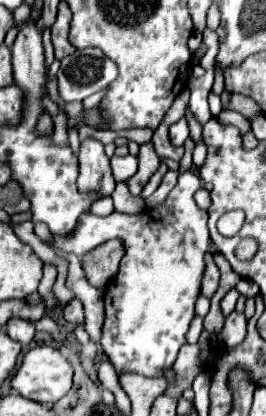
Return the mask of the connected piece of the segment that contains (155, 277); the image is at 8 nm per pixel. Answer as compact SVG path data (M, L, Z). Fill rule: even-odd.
M188 170L180 174L178 184L156 210L146 208L138 214L112 212L110 216L94 216L86 212L72 236L54 236L56 248L77 255L85 254L112 238L124 242L126 252L120 260L120 270L106 286L106 318L100 338L118 376L134 372L146 378L160 378L164 370L174 364L180 346L186 344L186 332L196 316L194 304L200 296L202 274L206 268L204 256L212 246L206 226L208 212L194 202L194 192L200 186L200 176Z

